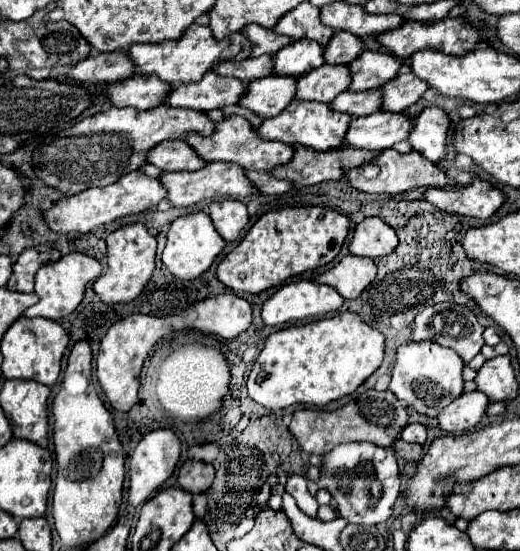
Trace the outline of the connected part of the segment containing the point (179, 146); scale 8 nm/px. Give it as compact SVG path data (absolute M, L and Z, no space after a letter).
M184 139L160 143L160 147L152 149L152 155L148 159L162 171L196 171L206 165L206 161L198 157Z

